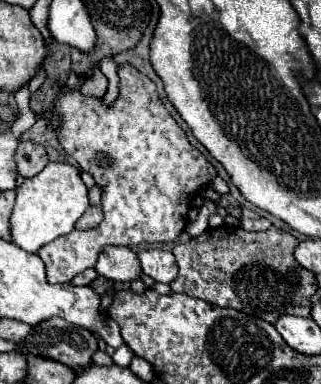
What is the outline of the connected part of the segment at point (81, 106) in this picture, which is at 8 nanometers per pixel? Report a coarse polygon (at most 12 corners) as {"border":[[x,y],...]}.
{"border":[[155,82],[119,98],[59,84],[65,154],[101,188],[103,222],[37,254],[65,284],[105,246],[175,242],[215,166]]}

